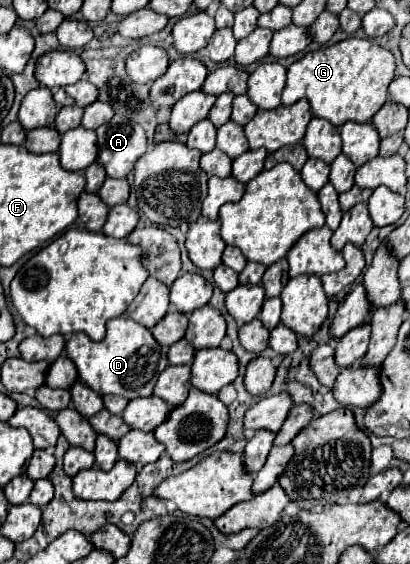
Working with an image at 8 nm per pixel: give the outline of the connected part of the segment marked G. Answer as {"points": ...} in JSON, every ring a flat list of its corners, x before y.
{"points":[[348,37,336,45,306,53,300,61,288,67,288,81,282,93,282,103,292,105,298,99,308,99,316,117,328,119,334,127,346,121,368,123,388,97,388,85,394,79,394,55,378,43,360,37]]}

